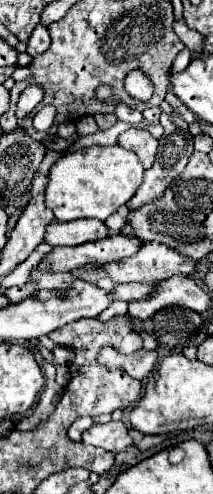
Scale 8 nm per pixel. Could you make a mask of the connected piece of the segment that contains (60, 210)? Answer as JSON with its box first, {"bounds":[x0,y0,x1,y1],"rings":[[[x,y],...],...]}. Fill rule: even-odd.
{"bounds":[46,145,144,221],"rings":[[[92,145],[66,153],[52,165],[48,173],[46,207],[58,221],[74,221],[86,217],[106,221],[118,207],[126,205],[134,197],[142,183],[142,173],[144,167],[140,159],[120,145]]]}

